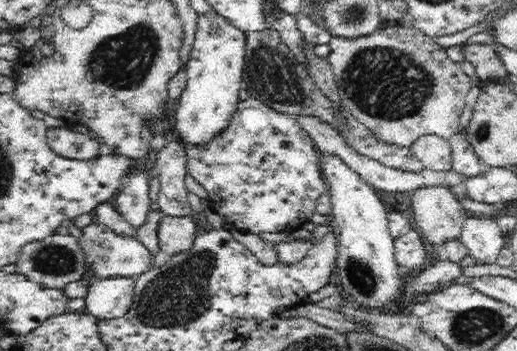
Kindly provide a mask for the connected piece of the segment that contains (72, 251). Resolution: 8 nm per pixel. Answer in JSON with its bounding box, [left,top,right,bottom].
[16,233,84,289]

